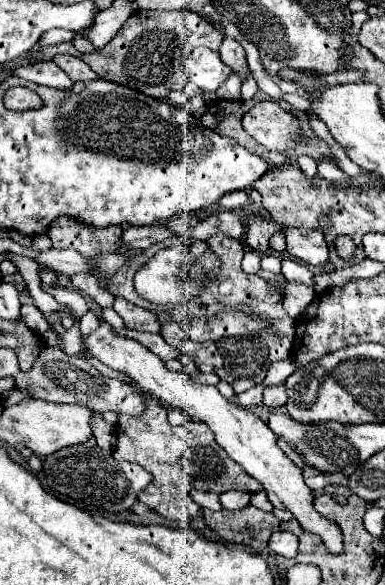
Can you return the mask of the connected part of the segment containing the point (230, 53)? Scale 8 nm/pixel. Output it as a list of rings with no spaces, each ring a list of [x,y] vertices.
[[[225,37],[225,39],[223,39],[223,45],[221,45],[221,49],[219,49],[219,53],[221,53],[221,61],[223,61],[225,65],[229,65],[233,73],[241,75],[243,81],[251,77],[247,59],[245,59],[245,57],[247,57],[247,55],[245,55],[245,49],[243,49],[235,39]]]

